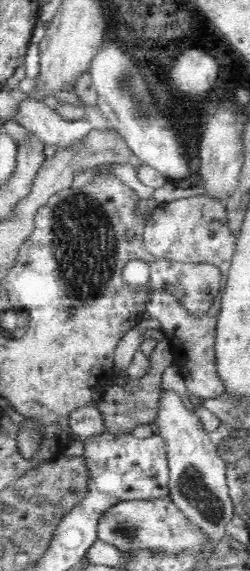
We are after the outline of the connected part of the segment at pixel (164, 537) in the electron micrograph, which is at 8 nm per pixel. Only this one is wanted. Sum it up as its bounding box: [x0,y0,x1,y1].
[98,499,210,553]

